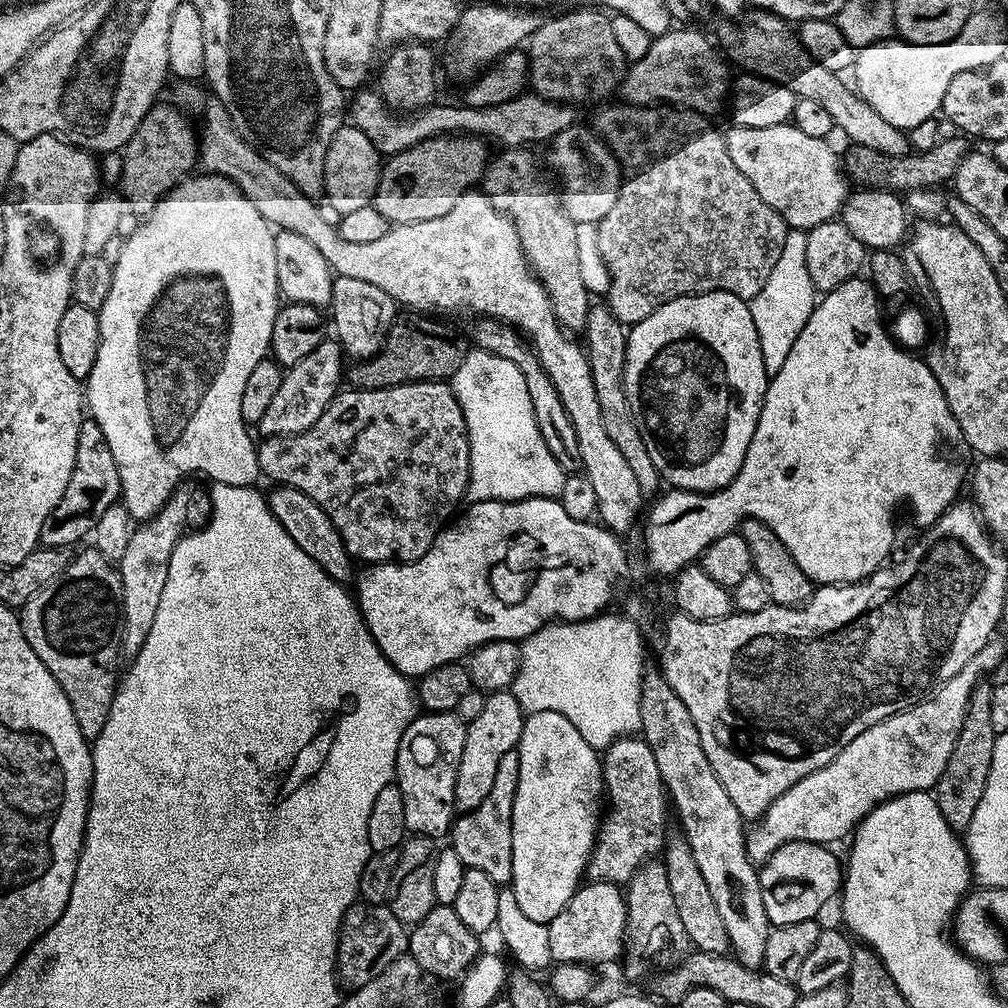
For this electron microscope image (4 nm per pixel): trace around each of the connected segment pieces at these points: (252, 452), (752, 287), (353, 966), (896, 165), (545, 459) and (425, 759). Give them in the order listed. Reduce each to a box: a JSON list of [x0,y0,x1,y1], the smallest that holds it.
[[86,174,282,522],[595,102,790,326],[336,902,408,990],[842,134,970,193],[450,350,566,500],[394,711,465,838]]

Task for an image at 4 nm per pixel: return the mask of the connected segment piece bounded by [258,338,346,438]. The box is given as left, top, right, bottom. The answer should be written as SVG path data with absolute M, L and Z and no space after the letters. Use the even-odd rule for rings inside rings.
M321 338L318 346L306 354L297 364L291 365L284 372L282 382L278 386L278 394L274 394L270 406L262 414L258 425L261 437L293 436L295 432L305 432L328 408L342 384L342 373L345 371L346 353L335 338Z

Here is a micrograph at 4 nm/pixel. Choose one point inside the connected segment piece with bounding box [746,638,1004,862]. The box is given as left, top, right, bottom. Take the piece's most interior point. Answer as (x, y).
(906, 752)

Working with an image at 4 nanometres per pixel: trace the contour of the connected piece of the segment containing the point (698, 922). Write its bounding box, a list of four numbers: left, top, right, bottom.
[662,834,730,955]

